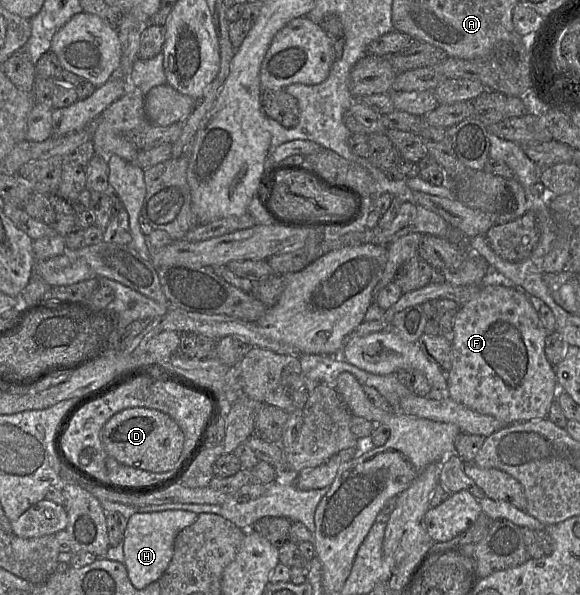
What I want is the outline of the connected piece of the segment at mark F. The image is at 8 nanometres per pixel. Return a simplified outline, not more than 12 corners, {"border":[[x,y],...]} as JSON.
{"border":[[490,273],[454,318],[447,396],[503,424],[560,390],[538,303]]}

